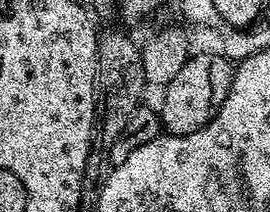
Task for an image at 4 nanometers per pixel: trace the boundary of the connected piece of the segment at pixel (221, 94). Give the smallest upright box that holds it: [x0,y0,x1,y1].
[158,51,233,137]

